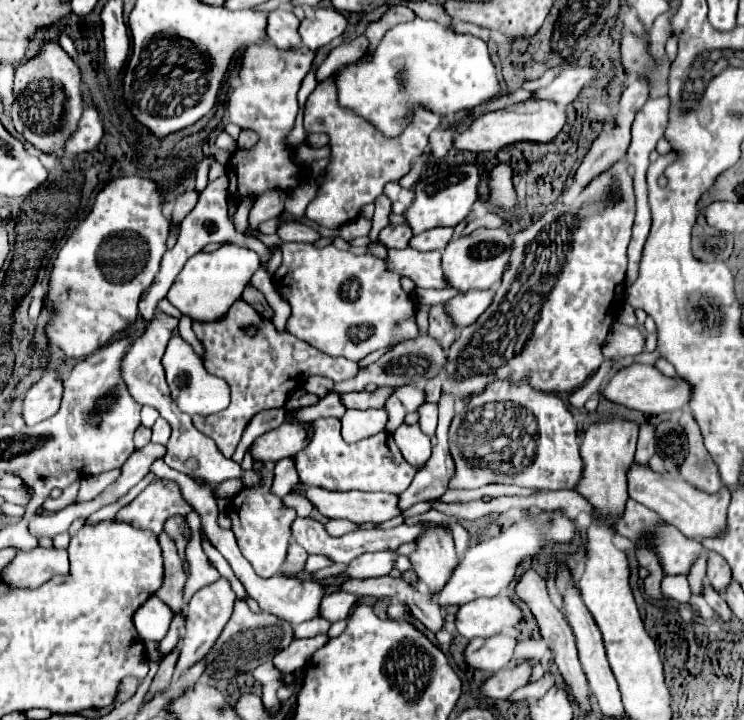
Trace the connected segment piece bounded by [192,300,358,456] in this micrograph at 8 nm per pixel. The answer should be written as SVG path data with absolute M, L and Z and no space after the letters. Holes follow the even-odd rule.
M238 300L232 304L228 310L226 318L220 322L194 322L192 330L196 338L204 346L204 368L226 380L232 390L232 402L224 412L218 412L214 416L194 416L192 422L196 430L202 434L210 436L218 446L218 450L224 456L232 456L240 436L248 424L248 420L270 408L282 408L284 402L288 400L288 392L294 390L296 386L302 386L302 382L312 376L326 376L334 382L346 380L354 376L358 370L358 364L346 358L332 358L326 356L324 352L318 352L316 348L310 348L306 342L298 340L296 336L290 336L288 332L276 332L272 322L264 322L254 308L250 308L244 300ZM256 324L258 334L254 338L246 336L244 326ZM298 378L298 380L296 380Z

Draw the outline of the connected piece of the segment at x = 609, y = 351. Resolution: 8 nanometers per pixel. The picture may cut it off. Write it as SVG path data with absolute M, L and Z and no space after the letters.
M616 321L602 346L604 358L612 358L616 362L628 362L628 358L640 354L644 350L644 336L636 327L626 326Z

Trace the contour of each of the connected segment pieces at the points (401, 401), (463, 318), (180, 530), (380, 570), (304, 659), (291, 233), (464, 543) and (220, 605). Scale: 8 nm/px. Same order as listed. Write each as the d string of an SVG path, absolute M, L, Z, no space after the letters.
M398 386L386 400L384 410L388 412L388 432L394 432L408 412L414 412L424 402L424 392L412 386Z
M474 290L474 292L458 294L446 302L446 314L450 316L456 328L470 326L490 306L492 296L494 296L492 290Z
M170 516L164 524L164 530L166 534L176 542L176 548L178 548L178 556L184 564L184 572L188 572L188 562L186 562L186 546L192 538L192 530L190 526L186 524L186 518L184 516Z
M392 550L384 552L372 552L372 554L362 554L356 560L350 560L344 568L340 578L356 578L356 580L366 580L366 578L378 578L384 576L392 570L392 562L396 560Z
M326 634L324 636L314 636L314 638L304 638L304 640L294 640L288 648L284 648L282 652L278 652L272 658L272 664L286 674L302 670L308 664L308 660L312 658L312 654L318 648L322 648L326 642L328 642Z
M282 222L278 224L276 234L284 240L284 242L316 242L320 238L320 234L304 224L296 224L296 222Z
M452 522L452 524L450 524L450 528L452 528L452 534L454 534L454 542L456 542L458 558L462 558L464 550L468 548L468 532L466 532L460 524L456 524L456 522Z
M220 578L218 582L214 582L210 586L204 586L202 590L198 590L192 596L192 600L188 602L188 608L186 608L186 630L184 630L184 638L180 642L180 656L176 662L176 670L180 670L180 672L188 670L190 666L194 666L196 662L200 662L206 656L206 652L212 648L212 644L220 636L222 628L226 626L226 620L230 618L234 598L236 596L224 578Z

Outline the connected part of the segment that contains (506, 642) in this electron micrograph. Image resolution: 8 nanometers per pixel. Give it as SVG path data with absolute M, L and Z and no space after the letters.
M496 634L490 638L472 638L464 648L464 660L470 668L486 674L498 672L514 654L516 638L510 634Z

